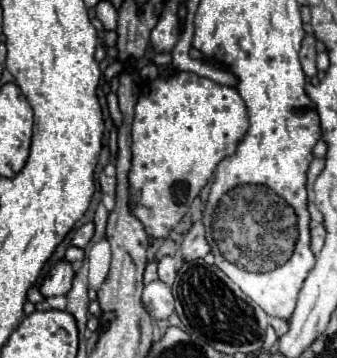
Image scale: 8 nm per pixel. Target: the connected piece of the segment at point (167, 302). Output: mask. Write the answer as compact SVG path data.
M154 280L148 286L144 286L142 292L142 304L146 308L146 312L154 318L154 320L164 320L174 312L174 298L170 288L160 282Z

